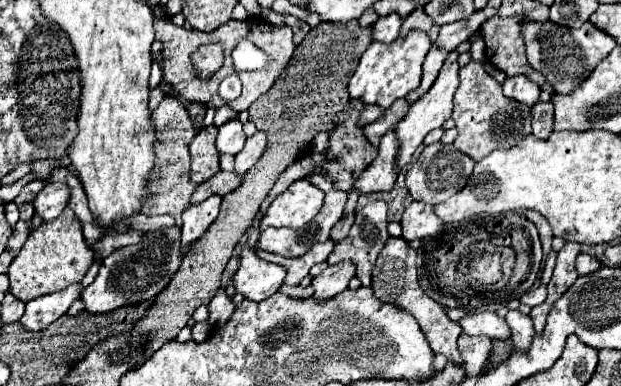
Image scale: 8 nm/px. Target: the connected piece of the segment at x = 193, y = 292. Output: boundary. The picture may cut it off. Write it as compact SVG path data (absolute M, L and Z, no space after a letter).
M357 20L347 24L321 22L295 48L293 58L289 60L287 68L277 78L273 88L249 106L249 120L255 122L257 130L267 132L267 148L263 156L255 162L253 170L245 174L243 184L223 196L219 216L205 232L205 238L199 238L195 242L193 250L183 258L183 264L171 278L169 286L155 298L155 304L151 306L147 316L133 328L135 336L147 338L141 362L151 358L151 354L157 352L165 342L173 340L187 324L195 308L203 304L207 306L217 294L221 286L221 274L229 258L233 256L233 248L239 244L243 232L249 228L261 202L269 194L271 186L277 182L279 174L297 160L299 148L305 148L317 132L329 130L329 126L333 126L333 116L347 106L349 78L353 76L361 54L373 42L371 36L373 26L363 28Z

